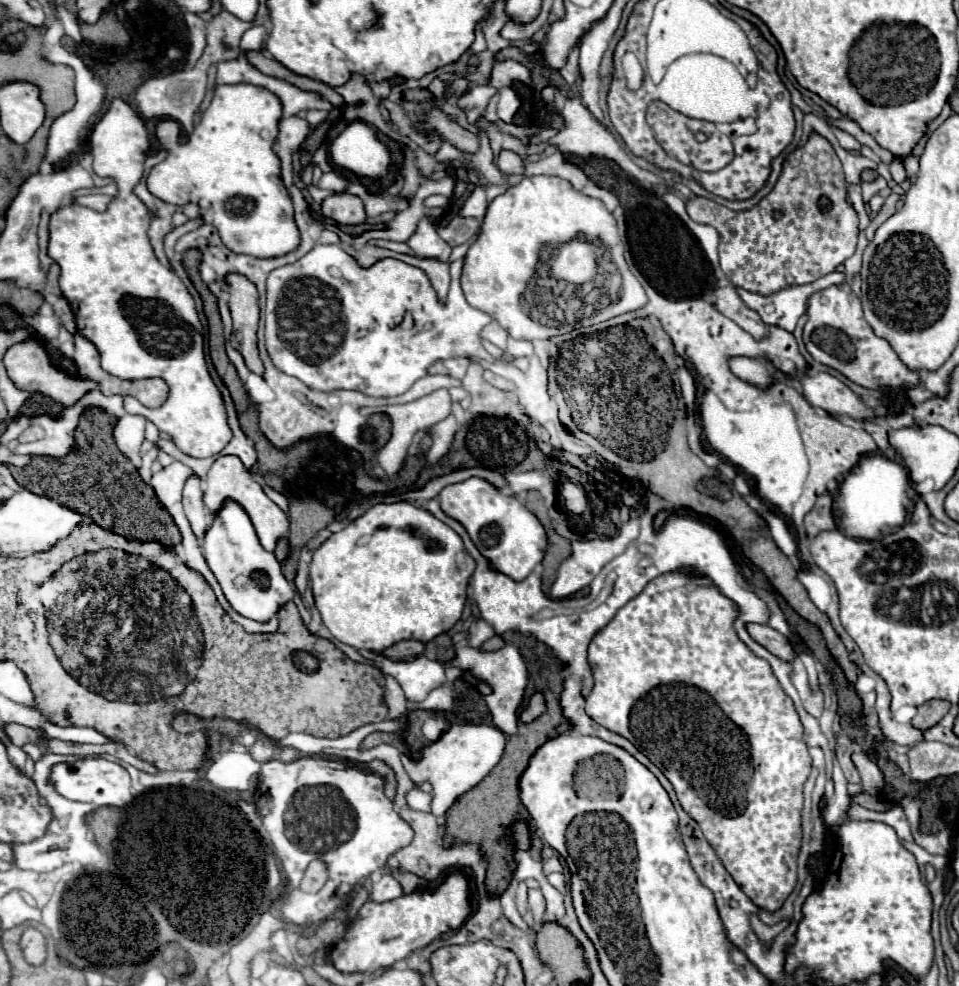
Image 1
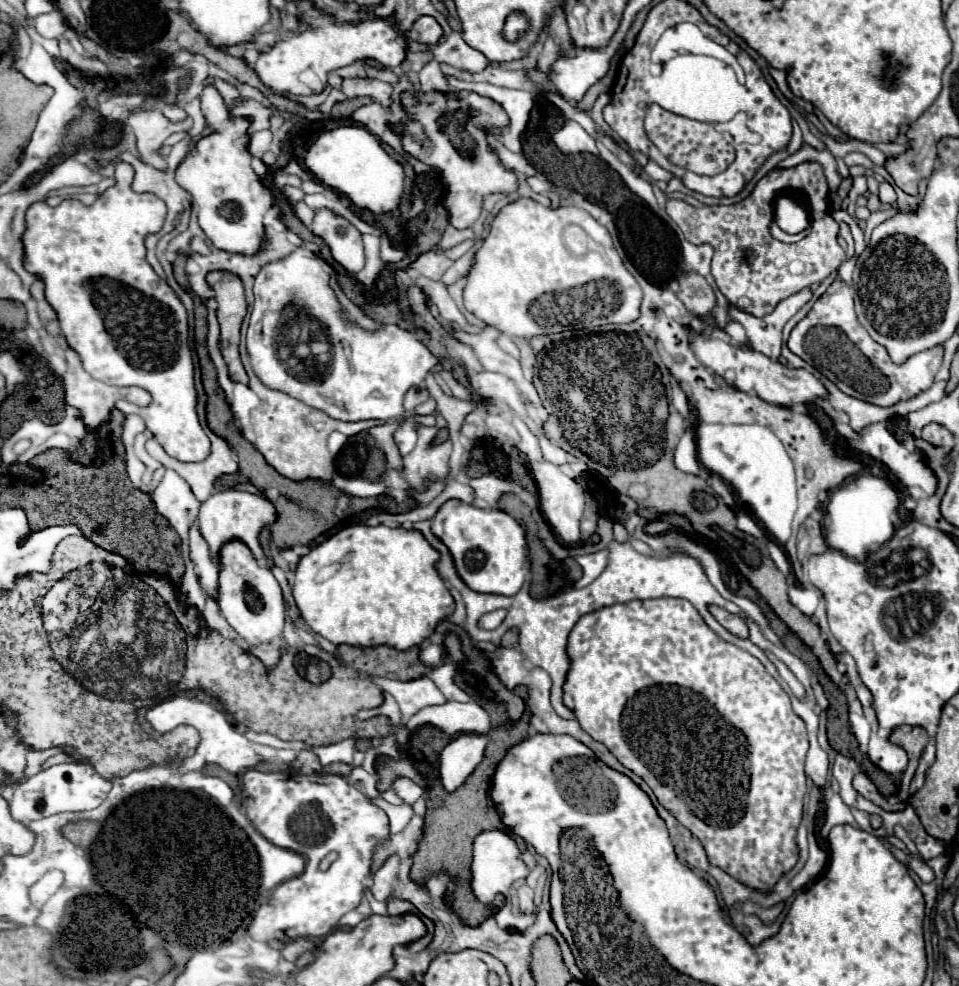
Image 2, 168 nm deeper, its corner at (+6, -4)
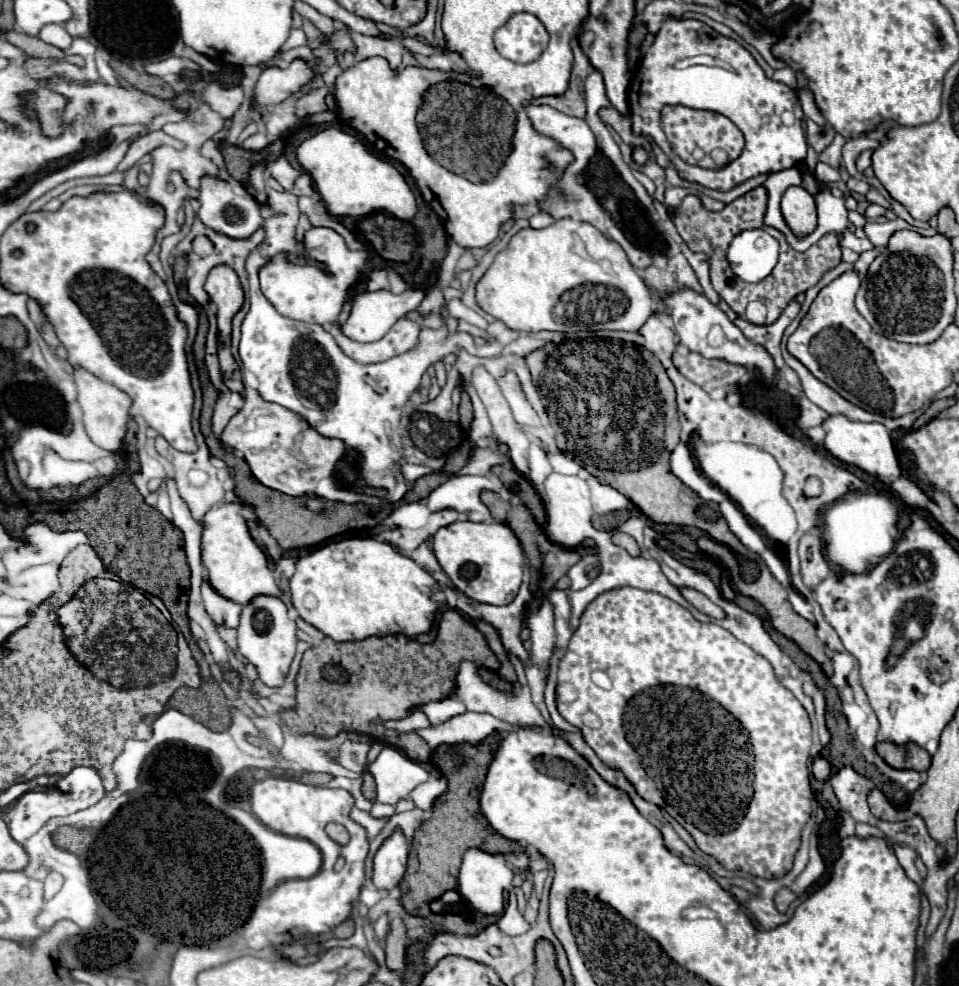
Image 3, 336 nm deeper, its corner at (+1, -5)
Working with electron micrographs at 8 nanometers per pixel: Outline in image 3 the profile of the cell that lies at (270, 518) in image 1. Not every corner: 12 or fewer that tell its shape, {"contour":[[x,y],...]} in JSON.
{"contour":[[246,503],[204,515],[202,563],[220,595],[280,595]]}

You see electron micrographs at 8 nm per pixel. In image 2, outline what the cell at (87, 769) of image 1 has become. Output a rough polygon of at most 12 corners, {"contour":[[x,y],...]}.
{"contour":[[65,762],[15,786],[9,812],[29,824],[101,806],[111,782]]}

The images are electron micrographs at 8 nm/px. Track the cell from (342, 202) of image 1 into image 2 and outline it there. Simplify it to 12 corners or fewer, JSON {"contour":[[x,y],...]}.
{"contour":[[321,208],[311,232],[333,260],[355,274],[365,266],[361,234]]}

